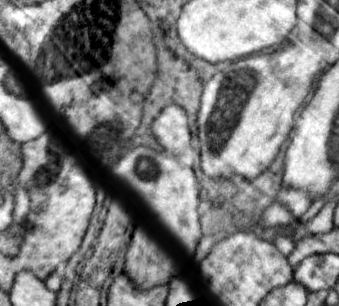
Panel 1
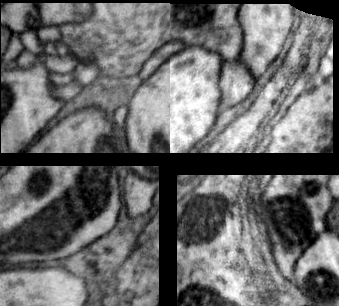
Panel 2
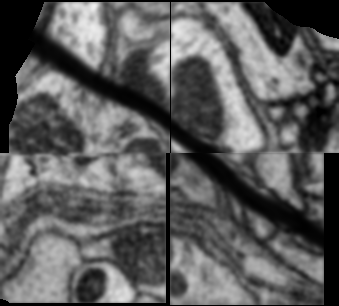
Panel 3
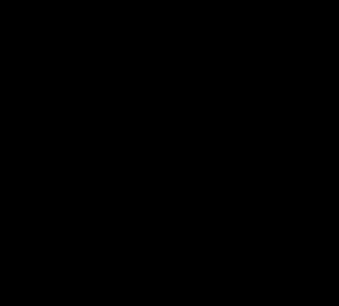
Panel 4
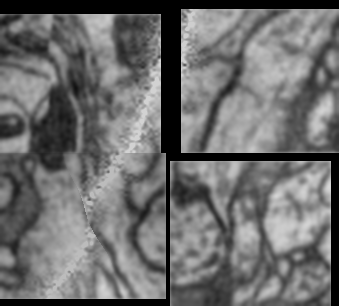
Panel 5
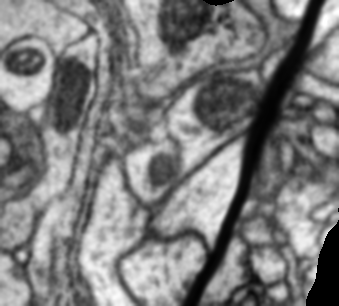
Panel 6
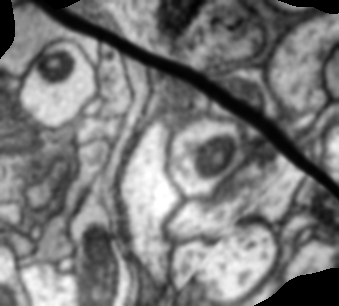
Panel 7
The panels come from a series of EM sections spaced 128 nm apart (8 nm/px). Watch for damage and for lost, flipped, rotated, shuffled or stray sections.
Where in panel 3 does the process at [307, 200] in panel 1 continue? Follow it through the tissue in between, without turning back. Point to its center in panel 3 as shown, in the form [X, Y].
[279, 112]

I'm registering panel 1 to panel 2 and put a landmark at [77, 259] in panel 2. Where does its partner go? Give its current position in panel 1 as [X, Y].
[208, 70]

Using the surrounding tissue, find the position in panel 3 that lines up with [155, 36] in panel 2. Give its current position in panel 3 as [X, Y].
[319, 203]

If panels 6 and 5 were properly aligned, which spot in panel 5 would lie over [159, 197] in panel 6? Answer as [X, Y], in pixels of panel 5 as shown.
[160, 164]

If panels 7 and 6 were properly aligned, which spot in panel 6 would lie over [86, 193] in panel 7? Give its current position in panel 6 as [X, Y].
[51, 185]

